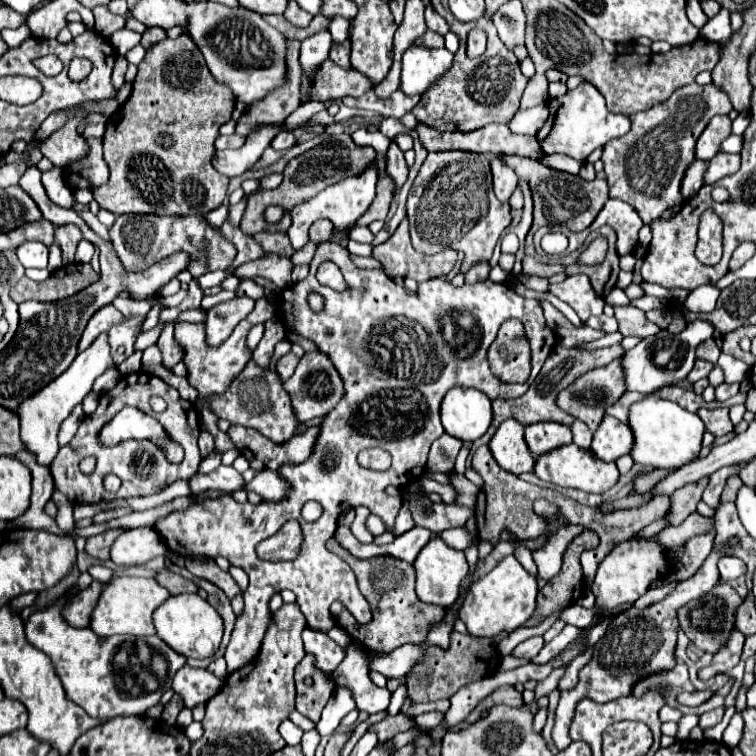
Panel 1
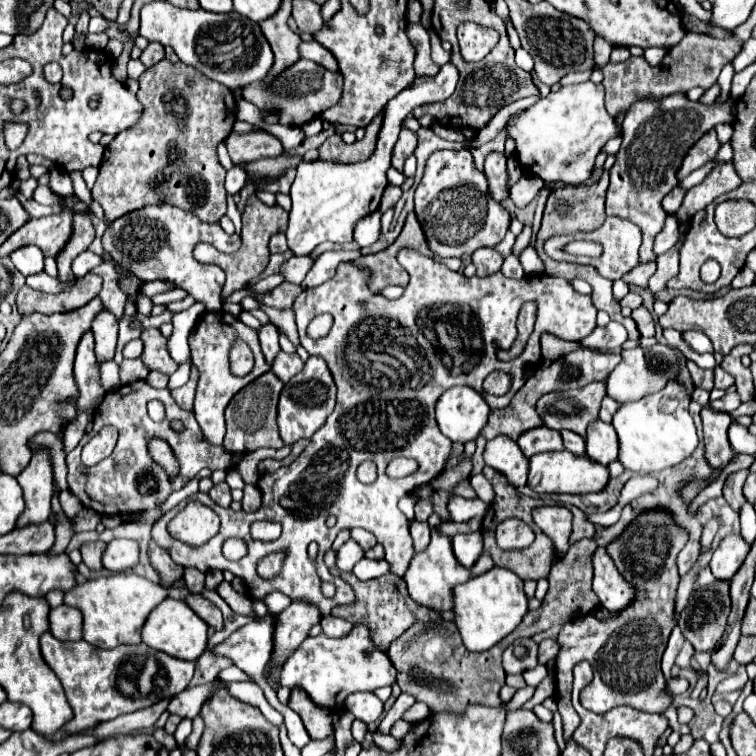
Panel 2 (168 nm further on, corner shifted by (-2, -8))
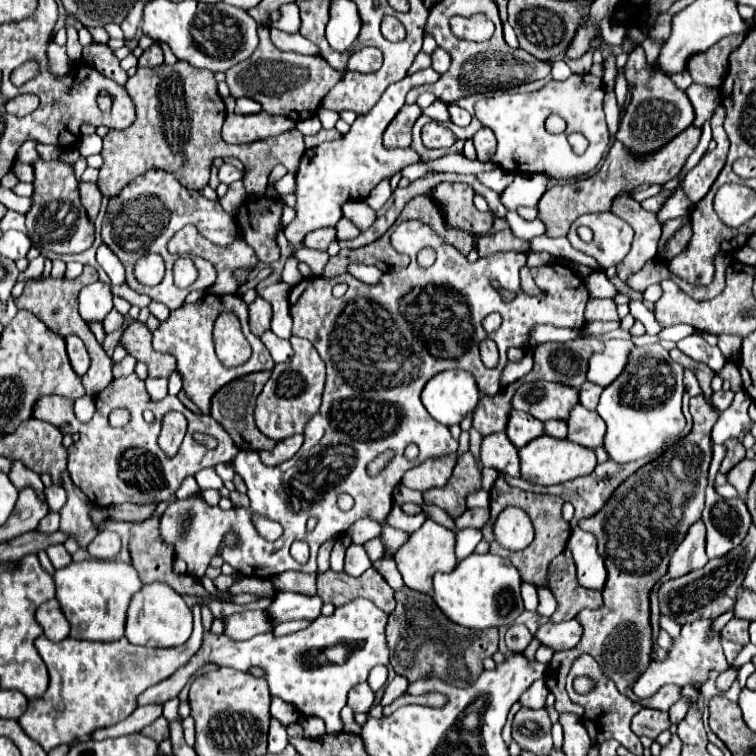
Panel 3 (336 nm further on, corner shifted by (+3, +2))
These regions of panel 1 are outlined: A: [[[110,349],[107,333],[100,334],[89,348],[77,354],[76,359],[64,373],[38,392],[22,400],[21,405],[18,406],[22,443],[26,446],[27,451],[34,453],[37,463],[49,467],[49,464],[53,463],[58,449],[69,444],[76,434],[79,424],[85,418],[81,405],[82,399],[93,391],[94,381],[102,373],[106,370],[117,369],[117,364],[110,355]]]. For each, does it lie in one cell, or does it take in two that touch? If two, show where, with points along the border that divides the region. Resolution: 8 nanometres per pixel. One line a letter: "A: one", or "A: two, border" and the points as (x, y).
A: two, border (80, 405), (77, 405), (59, 426), (56, 437), (60, 446)

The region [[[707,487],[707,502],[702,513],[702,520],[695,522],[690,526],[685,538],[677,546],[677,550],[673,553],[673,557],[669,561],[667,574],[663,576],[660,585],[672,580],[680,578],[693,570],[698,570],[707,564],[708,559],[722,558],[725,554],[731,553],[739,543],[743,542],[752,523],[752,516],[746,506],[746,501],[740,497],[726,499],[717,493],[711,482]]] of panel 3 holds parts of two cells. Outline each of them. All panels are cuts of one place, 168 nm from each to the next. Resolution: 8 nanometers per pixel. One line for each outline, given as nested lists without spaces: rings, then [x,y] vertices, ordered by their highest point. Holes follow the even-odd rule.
[[[711,482],[706,487],[707,502],[702,513],[706,528],[706,554],[708,559],[722,558],[743,542],[752,516],[746,501],[740,497],[723,498]]]
[[[699,520],[695,522],[695,525],[690,526],[685,538],[677,546],[677,550],[669,561],[667,574],[661,579],[660,585],[668,580],[680,578],[684,574],[702,568],[707,564],[707,561],[706,528],[702,520]]]

